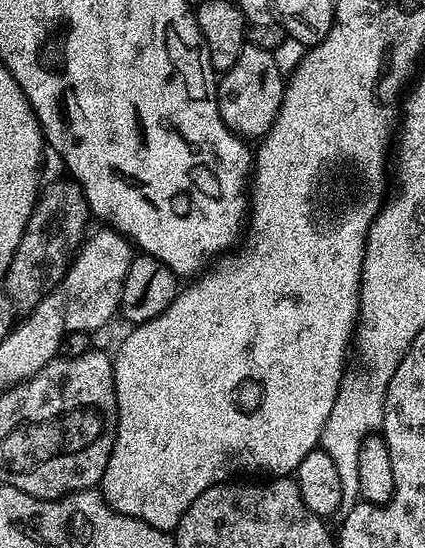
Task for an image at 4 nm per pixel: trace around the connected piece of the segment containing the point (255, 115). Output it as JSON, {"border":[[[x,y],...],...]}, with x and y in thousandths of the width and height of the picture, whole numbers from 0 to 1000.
{"border":[[[574,84],[567,104],[558,104],[548,126],[522,131],[511,151],[515,204],[529,228],[574,255],[616,255],[642,228],[666,188],[668,157],[671,137],[652,126],[645,99],[612,86]]]}

